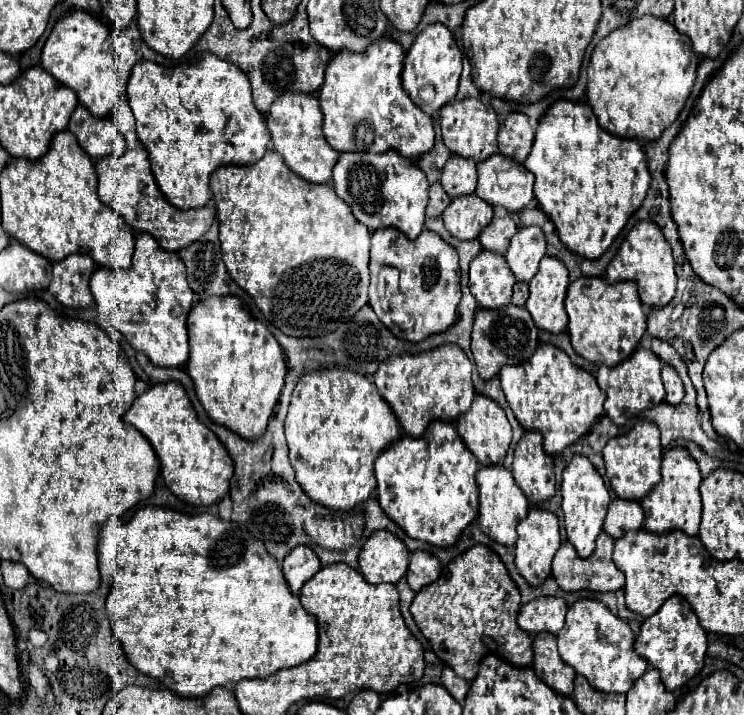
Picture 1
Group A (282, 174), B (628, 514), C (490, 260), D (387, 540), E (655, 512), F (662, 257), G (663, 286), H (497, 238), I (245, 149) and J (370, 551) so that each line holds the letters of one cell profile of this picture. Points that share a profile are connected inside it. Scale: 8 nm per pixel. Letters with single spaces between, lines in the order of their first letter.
A
B
C
D J
E
F G
H
I

